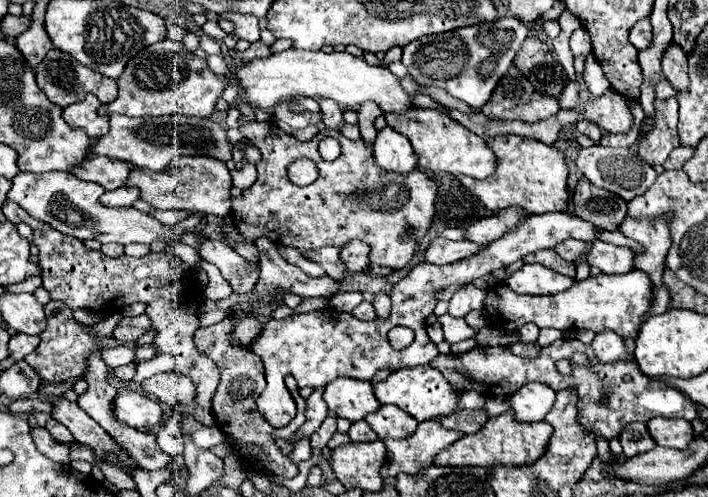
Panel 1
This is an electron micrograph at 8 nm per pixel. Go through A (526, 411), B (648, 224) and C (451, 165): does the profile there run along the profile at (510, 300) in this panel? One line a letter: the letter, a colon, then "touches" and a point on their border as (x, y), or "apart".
A: apart
B: touches (648, 276)
C: apart

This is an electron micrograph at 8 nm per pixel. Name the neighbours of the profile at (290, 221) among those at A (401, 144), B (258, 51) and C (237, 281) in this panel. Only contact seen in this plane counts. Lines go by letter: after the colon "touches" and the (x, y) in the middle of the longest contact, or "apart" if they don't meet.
A: touches (387, 169)
B: apart
C: touches (233, 249)

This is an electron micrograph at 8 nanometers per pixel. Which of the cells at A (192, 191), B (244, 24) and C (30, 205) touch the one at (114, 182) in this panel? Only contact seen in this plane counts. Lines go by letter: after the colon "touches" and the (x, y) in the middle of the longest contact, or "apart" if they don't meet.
A: touches (128, 175)
B: apart
C: touches (88, 180)

